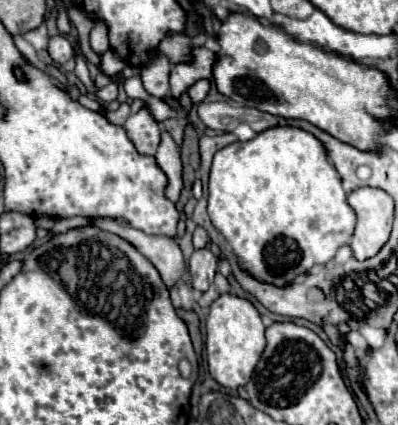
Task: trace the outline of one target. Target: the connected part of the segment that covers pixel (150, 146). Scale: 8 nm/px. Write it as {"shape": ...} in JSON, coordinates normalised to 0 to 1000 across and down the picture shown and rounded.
{"shape":[[[357,254],[352,264],[332,268],[317,282],[312,306],[352,362],[392,362],[402,339],[402,292],[387,282],[377,254]]]}

